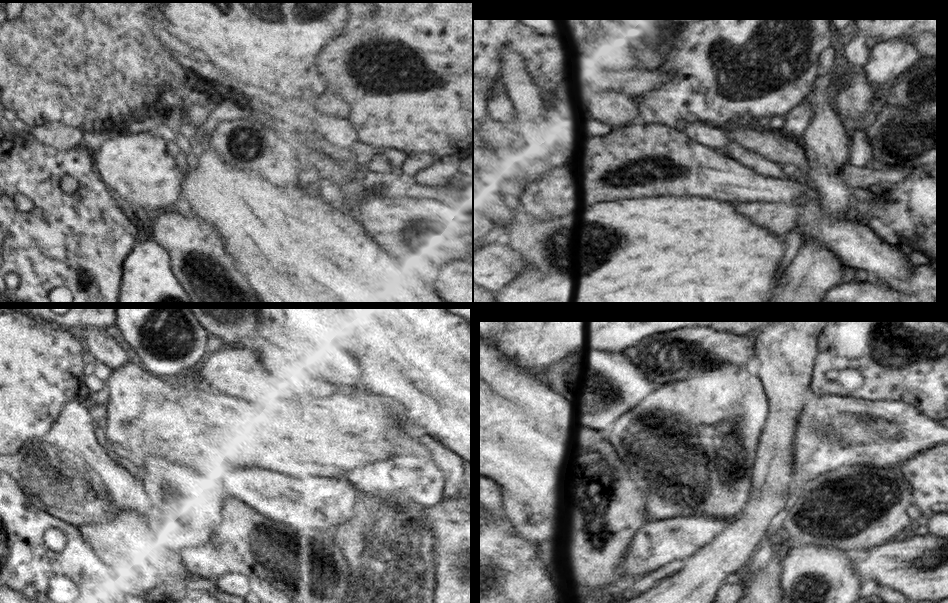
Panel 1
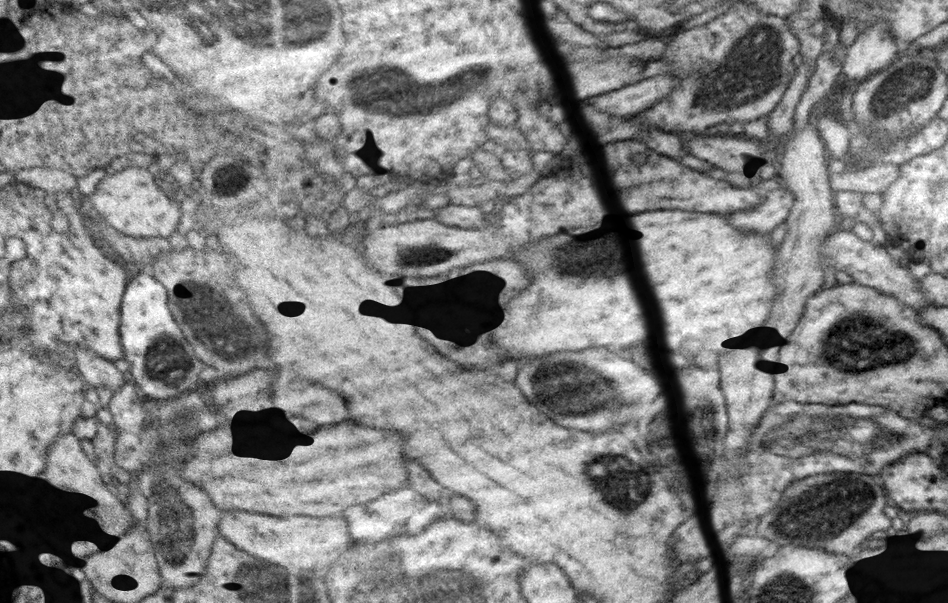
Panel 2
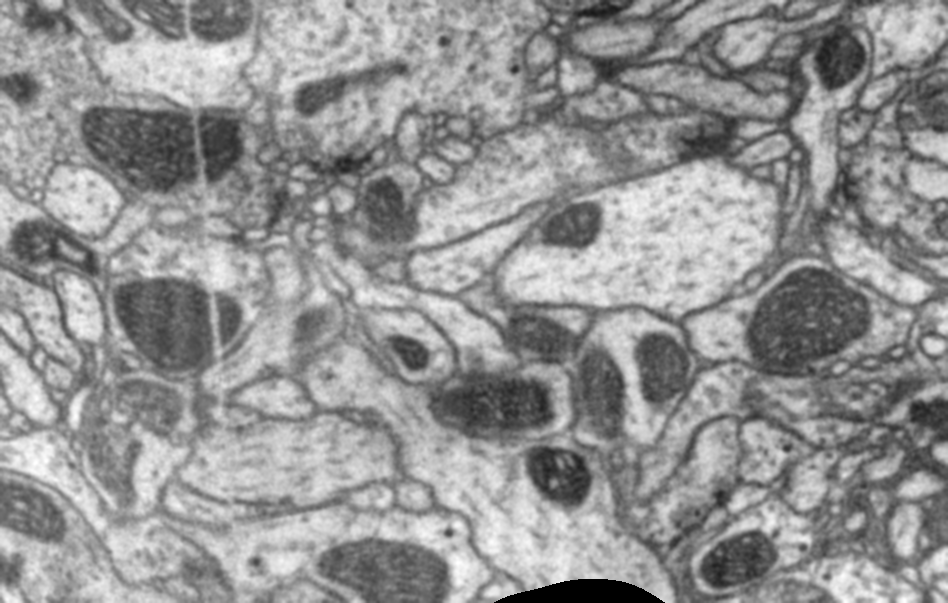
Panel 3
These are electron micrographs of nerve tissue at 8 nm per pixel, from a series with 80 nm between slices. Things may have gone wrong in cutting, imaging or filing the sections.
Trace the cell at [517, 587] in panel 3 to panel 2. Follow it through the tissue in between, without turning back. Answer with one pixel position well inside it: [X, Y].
[548, 588]

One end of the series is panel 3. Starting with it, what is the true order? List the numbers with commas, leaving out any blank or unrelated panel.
3, 2, 1

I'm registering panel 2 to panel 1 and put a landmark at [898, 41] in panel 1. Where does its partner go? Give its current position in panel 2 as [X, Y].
[871, 44]

